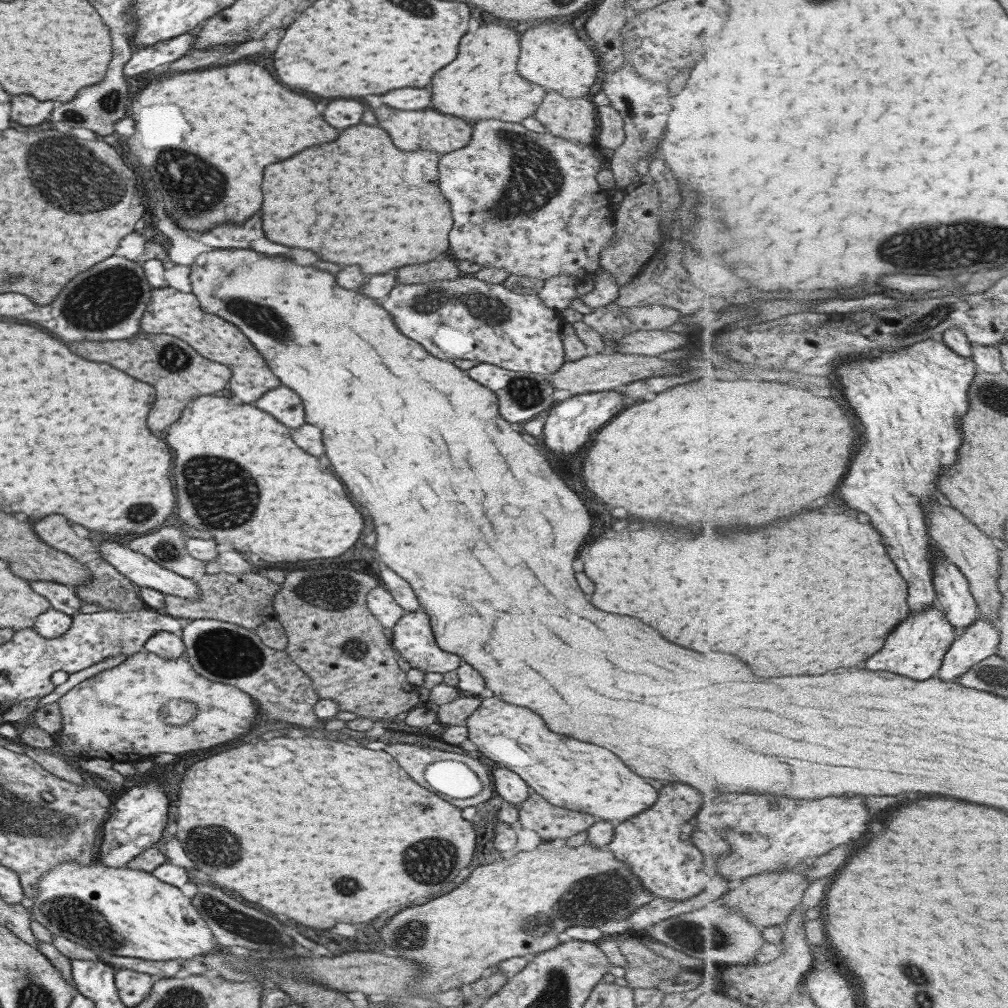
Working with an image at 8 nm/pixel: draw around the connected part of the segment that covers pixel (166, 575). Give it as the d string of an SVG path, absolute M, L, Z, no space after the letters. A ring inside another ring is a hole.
M104 542L97 544L97 553L117 572L127 577L135 586L152 588L161 594L170 594L181 598L198 596L196 583L174 572L161 568L146 556L133 552L126 547Z

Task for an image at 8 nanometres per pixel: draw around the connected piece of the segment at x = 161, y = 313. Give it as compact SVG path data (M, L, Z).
M169 286L151 289L149 302L139 319L139 329L140 332L149 334L174 336L189 344L203 358L228 366L230 377L226 387L231 392L231 398L238 402L251 404L264 392L279 386L279 380L267 370L259 352L255 352L255 348L247 342L247 338L233 324L203 312L195 295L190 292L183 294Z

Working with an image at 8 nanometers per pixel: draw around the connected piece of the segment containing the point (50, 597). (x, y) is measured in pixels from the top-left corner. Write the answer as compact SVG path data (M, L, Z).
M28 581L33 592L47 599L51 609L59 610L65 614L75 616L79 614L79 607L83 603L72 587L56 582Z

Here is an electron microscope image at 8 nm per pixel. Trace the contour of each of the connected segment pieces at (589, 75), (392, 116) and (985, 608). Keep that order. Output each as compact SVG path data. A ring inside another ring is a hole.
M545 22L521 34L517 72L527 82L536 84L545 92L558 92L563 98L588 96L589 88L600 71L598 57L575 35L568 23Z
M379 106L373 112L377 118L377 126L383 128L391 136L395 148L399 148L399 150L407 150L407 152L409 150L433 150L437 156L440 156L463 148L471 138L471 122L437 112L433 108L407 112L407 110Z
M937 491L937 496L934 496L925 507L933 542L939 546L949 561L956 564L965 576L968 576L972 593L980 606L981 618L998 624L1003 594L999 590L999 580L997 580L997 572L1001 570L1001 564L999 564L999 556L997 556L999 548L995 546L995 540L989 538L985 532L981 532L969 518L965 518L965 515L940 491Z

